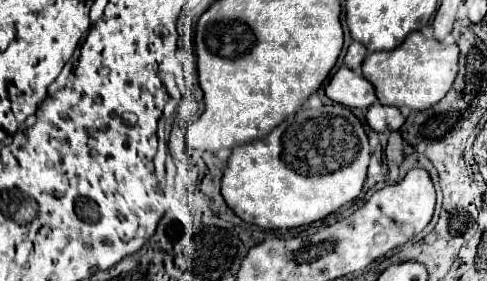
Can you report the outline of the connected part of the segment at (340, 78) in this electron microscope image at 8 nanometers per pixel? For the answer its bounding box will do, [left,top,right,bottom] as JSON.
[325,65,377,109]

